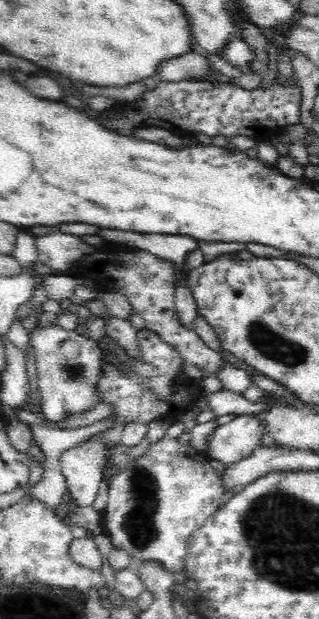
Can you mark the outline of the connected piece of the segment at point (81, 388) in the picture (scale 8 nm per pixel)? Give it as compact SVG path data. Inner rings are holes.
M58 324L36 327L29 333L29 344L35 349L41 414L46 422L57 423L69 414L81 413L103 402L97 391L97 384L104 374L104 354L99 343L87 334L66 330Z

